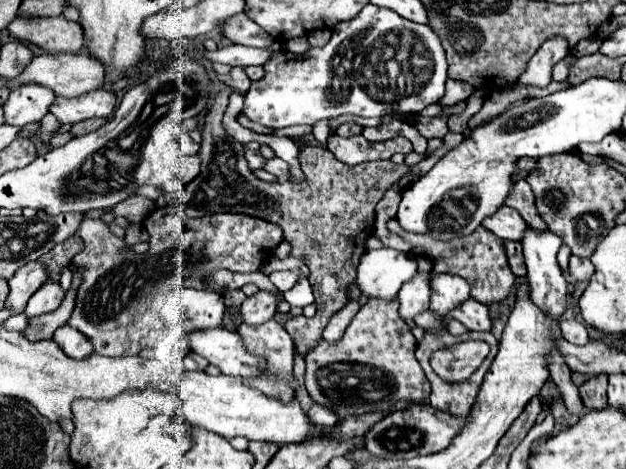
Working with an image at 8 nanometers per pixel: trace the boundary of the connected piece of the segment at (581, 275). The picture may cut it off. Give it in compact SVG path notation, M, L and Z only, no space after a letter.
M571 255L571 261L569 261L569 273L573 275L573 279L577 281L589 281L591 275L593 275L593 265L589 259L581 259L581 257L575 257Z

